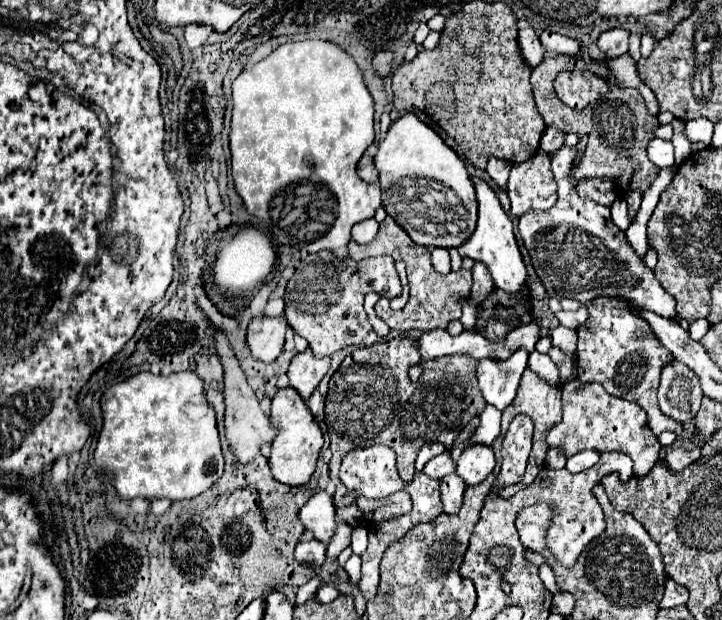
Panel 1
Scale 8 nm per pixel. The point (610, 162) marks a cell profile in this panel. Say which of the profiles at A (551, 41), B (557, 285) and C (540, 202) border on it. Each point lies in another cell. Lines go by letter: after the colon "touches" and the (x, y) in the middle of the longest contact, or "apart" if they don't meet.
A: touches (562, 54)
B: touches (571, 174)
C: apart

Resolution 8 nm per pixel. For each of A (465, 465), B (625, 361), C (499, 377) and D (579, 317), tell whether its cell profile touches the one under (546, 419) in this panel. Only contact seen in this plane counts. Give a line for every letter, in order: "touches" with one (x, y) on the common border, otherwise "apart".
A: touches (494, 459)
B: apart
C: touches (516, 391)
D: apart

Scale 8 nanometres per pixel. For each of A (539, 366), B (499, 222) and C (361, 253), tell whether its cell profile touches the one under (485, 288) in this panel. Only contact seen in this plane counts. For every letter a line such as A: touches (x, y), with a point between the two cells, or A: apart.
A: apart
B: touches (488, 271)
C: touches (472, 284)

